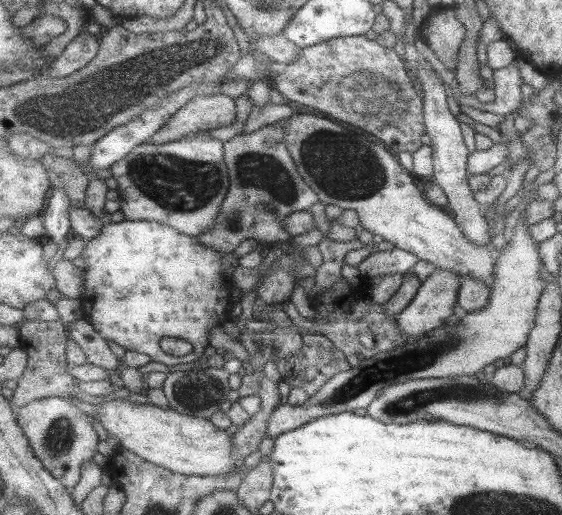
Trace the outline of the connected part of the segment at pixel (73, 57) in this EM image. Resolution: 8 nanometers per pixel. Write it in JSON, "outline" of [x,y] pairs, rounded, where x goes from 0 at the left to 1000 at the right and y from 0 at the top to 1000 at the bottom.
{"outline":[[[151,58],[126,82],[105,113],[100,113],[94,128],[87,130],[87,146],[112,151],[148,136],[148,130],[176,109],[180,91],[181,76]]]}

